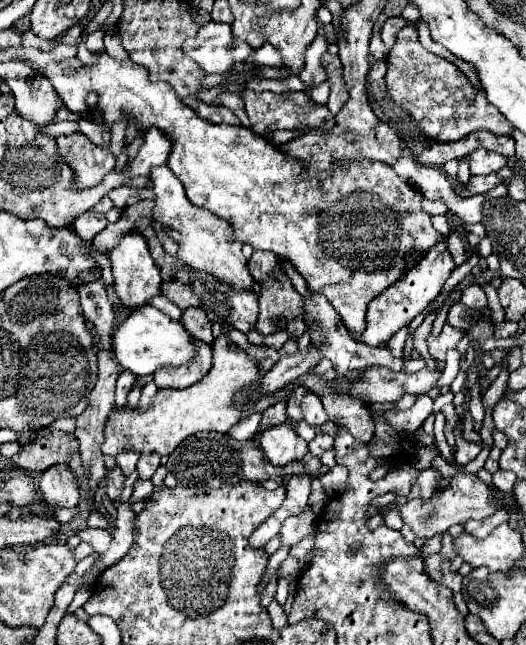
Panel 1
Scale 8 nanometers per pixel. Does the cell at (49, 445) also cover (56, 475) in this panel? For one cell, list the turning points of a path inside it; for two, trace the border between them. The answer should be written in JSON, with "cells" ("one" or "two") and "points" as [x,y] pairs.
{"cells":"two","points":[[41,474],[51,466],[67,463]]}

